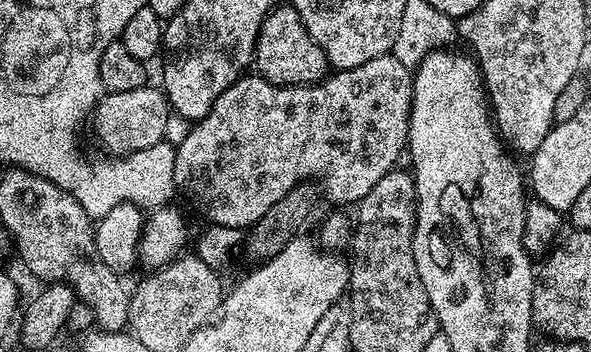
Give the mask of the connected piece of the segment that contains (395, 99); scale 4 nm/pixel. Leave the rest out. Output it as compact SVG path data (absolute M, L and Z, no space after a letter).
M391 54L371 58L371 62L363 62L363 66L334 71L332 74L326 75L325 79L318 80L316 84L273 84L269 80L264 80L262 76L246 74L231 86L227 86L227 90L223 90L223 94L219 94L219 98L215 98L215 106L211 106L209 113L190 127L183 142L179 142L175 146L177 153L175 154L173 187L178 193L182 192L209 219L210 225L218 228L249 230L260 222L263 214L267 213L267 210L274 206L279 198L283 198L301 181L316 182L324 199L329 199L333 206L345 206L341 204L356 206L375 187L375 182L379 182L379 178L383 178L383 174L394 171L396 164L393 163L406 151L409 143L409 115L411 114L412 97L413 72L407 66L403 66L403 62L399 62L399 58L395 58Z

